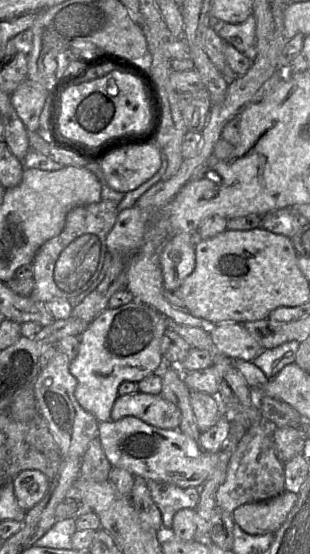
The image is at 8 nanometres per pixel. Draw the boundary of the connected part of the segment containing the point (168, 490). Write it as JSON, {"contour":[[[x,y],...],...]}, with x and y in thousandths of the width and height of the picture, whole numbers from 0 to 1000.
{"contour":[[[474,868],[481,892],[513,919],[523,957],[545,962],[561,930],[587,919],[629,919],[645,903],[639,881],[577,881],[552,874]]]}

